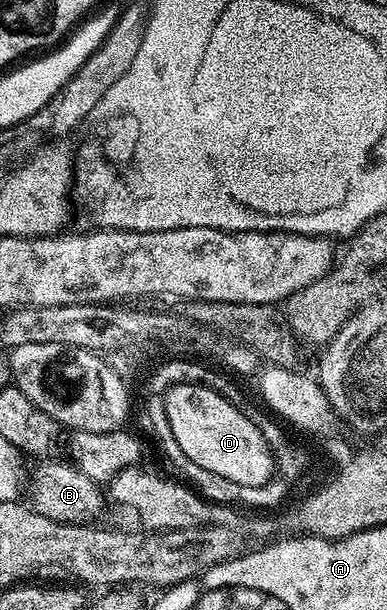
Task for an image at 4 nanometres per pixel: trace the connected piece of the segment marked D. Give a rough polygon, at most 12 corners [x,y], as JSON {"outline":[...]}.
{"outline":[[208,384],[164,390],[188,459],[266,485],[274,459],[255,423]]}

